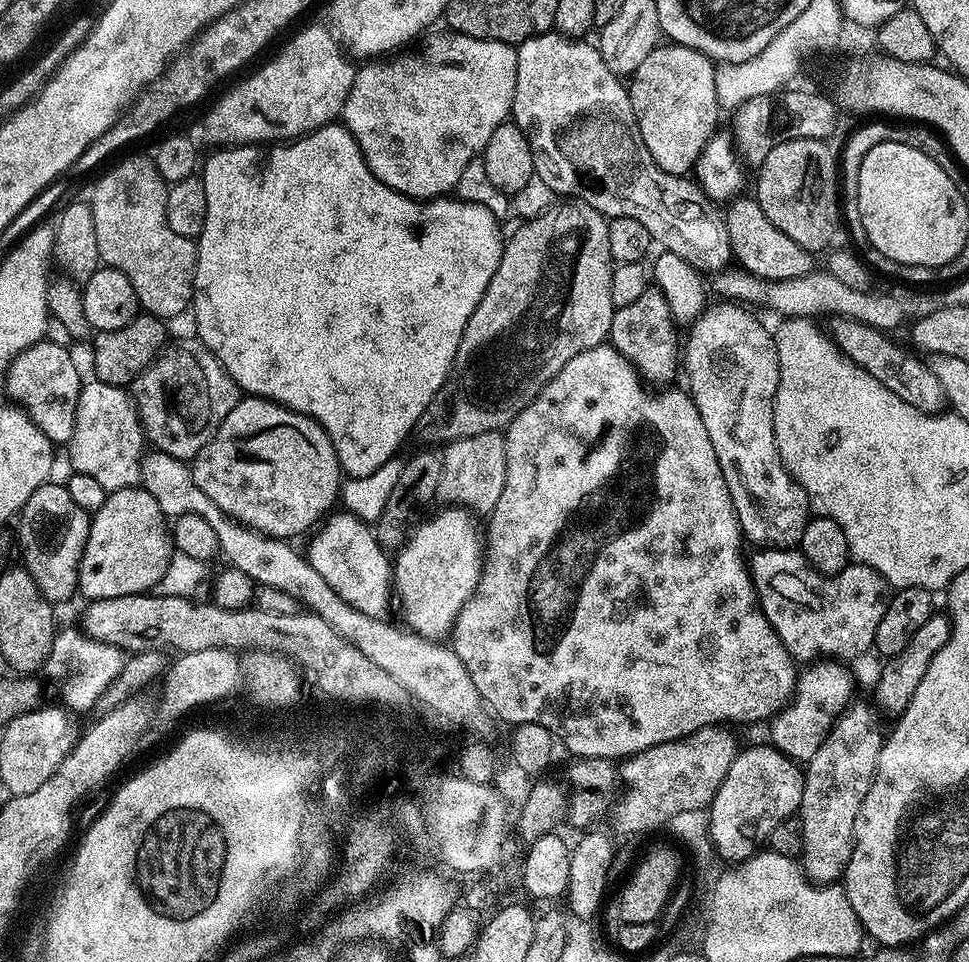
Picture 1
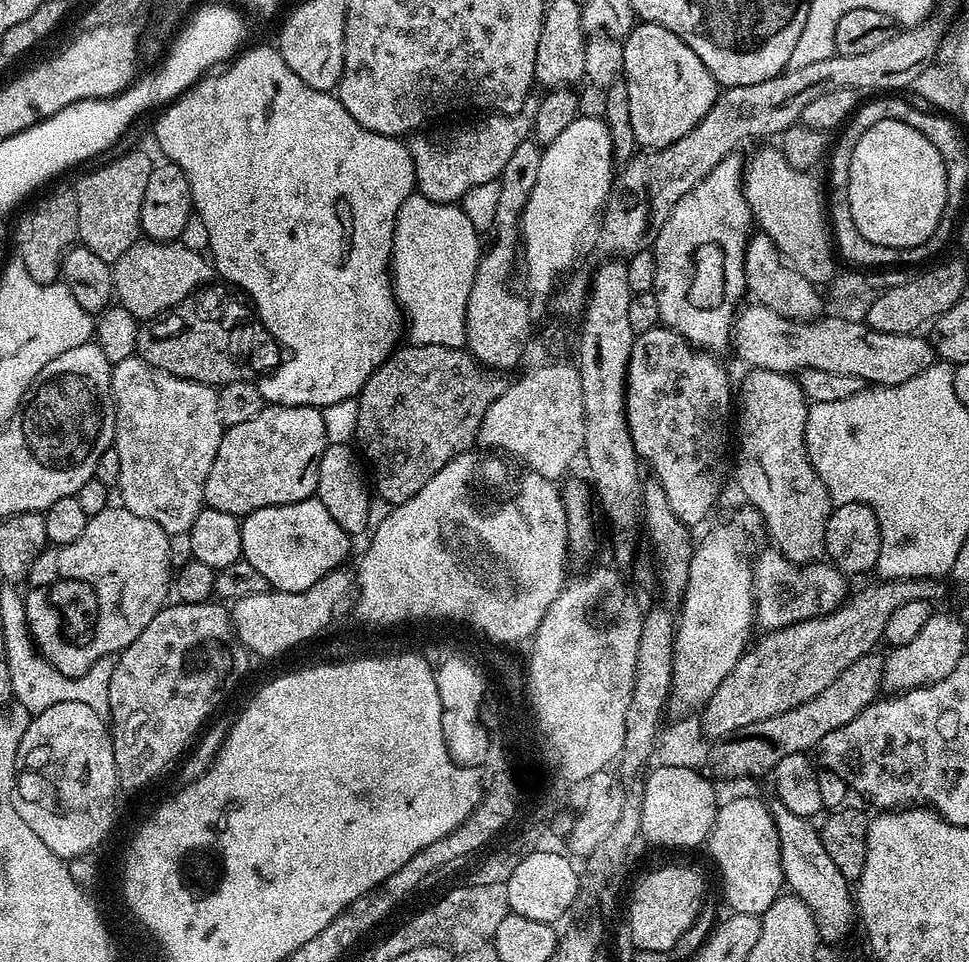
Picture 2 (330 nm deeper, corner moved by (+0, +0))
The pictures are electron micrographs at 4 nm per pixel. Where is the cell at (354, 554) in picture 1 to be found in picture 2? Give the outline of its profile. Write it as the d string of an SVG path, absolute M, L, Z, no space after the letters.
M317 498L254 510L249 516L241 519L240 529L244 551L242 559L250 562L254 570L260 571L269 586L282 592L301 592L314 586L314 582L326 578L326 574L341 567L348 556L350 535L330 516L329 510L326 510L326 506Z

